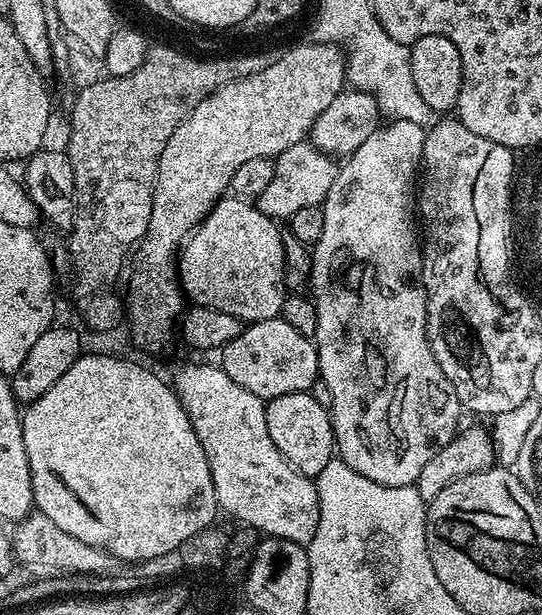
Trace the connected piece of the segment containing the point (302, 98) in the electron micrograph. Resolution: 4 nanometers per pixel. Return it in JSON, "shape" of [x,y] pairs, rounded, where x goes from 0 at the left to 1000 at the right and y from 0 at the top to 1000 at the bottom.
{"shape":[[[570,70],[572,73],[550,73],[544,80],[535,80],[530,86],[513,86],[500,106],[487,109],[487,115],[472,115],[472,122],[458,122],[450,128],[435,128],[428,135],[421,135],[413,141],[400,145],[391,154],[384,154],[373,166],[356,177],[349,187],[332,200],[332,207],[325,207],[325,213],[317,213],[317,226],[310,226],[310,233],[303,239],[303,246],[292,260],[292,285],[284,296],[284,328],[280,330],[280,343],[273,356],[273,376],[262,384],[251,403],[244,411],[244,424],[247,418],[247,439],[240,444],[240,489],[236,483],[236,528],[240,522],[240,541],[247,546],[247,554],[255,561],[264,561],[269,567],[292,567],[314,548],[314,540],[321,535],[321,520],[334,517],[339,509],[339,476],[336,472],[336,459],[328,450],[328,413],[352,377],[365,371],[371,363],[387,348],[389,337],[402,327],[408,327],[413,315],[423,309],[428,285],[435,285],[435,272],[443,272],[443,265],[452,265],[456,259],[472,259],[474,255],[502,255],[511,259],[524,246],[531,246],[531,239],[539,239],[539,233],[554,233],[566,228],[572,220],[572,210],[583,200],[583,193],[590,187],[590,180],[598,180],[605,174],[605,167],[613,167],[613,161],[620,161],[624,151],[633,150],[635,140],[640,137],[638,128],[638,94],[633,81],[620,73],[605,73],[600,70]]]}

